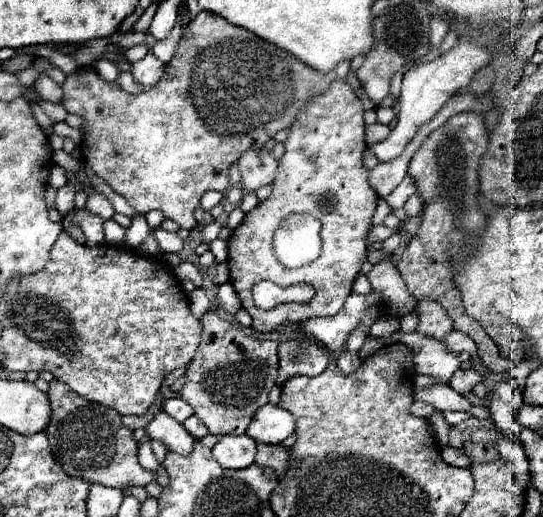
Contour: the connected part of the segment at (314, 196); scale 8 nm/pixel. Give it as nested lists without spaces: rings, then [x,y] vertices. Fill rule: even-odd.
[[[346,80],[332,82],[326,94],[310,98],[310,106],[302,112],[302,118],[294,122],[294,128],[290,128],[290,136],[284,142],[286,152],[278,162],[272,194],[244,216],[242,224],[228,240],[230,284],[252,316],[252,328],[256,332],[274,332],[280,326],[302,324],[316,316],[332,316],[340,312],[346,296],[352,292],[352,282],[366,258],[366,236],[378,204],[378,194],[370,188],[368,170],[362,162],[362,152],[366,150],[362,116],[362,102]],[[290,214],[312,214],[322,222],[322,254],[302,268],[286,268],[278,248],[274,248],[276,230]],[[262,280],[270,280],[282,288],[310,284],[316,294],[306,304],[290,302],[260,310],[254,306],[252,286]]]

